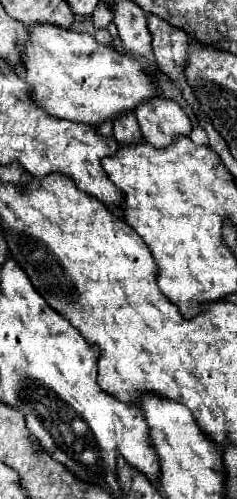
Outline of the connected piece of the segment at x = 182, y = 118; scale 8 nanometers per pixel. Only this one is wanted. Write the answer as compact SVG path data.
M157 96L157 100L149 100L149 104L141 104L133 112L137 116L143 138L157 148L169 146L179 134L189 136L191 122L189 116L181 110L181 106L165 96Z

